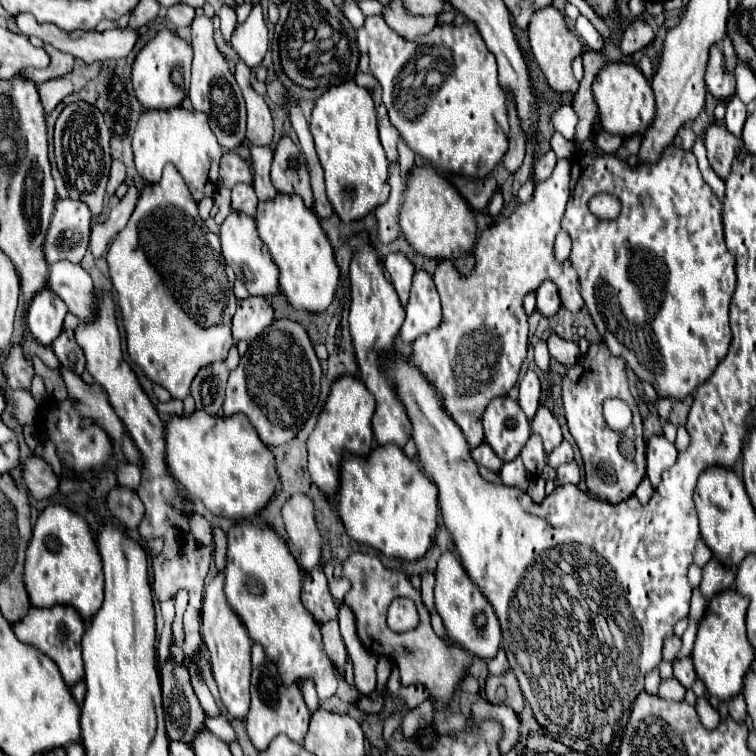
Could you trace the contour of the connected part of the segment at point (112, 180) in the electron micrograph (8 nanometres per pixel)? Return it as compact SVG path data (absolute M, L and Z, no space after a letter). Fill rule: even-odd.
M114 161L114 163L112 163L112 169L110 169L110 177L108 177L108 195L114 195L116 187L118 187L120 183L124 183L124 179L126 179L126 169L124 169L124 165L122 165L120 161Z

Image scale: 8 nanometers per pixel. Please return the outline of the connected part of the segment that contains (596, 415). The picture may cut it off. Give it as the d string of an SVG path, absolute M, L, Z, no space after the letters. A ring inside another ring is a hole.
M604 343L590 345L588 367L580 361L566 373L562 381L562 401L568 429L584 459L584 479L588 489L596 497L612 503L632 497L638 483L646 475L646 443L642 437L642 417L628 389L626 361L622 357L614 357ZM608 397L618 397L630 405L632 425L626 431L612 431L606 425L602 415L602 401Z

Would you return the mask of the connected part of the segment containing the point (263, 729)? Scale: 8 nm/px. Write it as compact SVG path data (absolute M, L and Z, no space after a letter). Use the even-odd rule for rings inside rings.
M264 661L264 665L260 665L258 669L252 671L252 685L250 685L250 697L252 697L252 705L246 717L246 729L250 735L250 741L254 743L254 747L258 751L266 751L270 741L278 735L278 733L286 733L292 741L302 743L308 731L308 721L310 721L310 711L306 709L306 703L302 699L300 687L298 685L282 685L280 675L274 667L272 661Z

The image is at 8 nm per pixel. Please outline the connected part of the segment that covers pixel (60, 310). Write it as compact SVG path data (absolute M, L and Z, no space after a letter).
M42 289L34 295L28 309L28 329L38 343L52 345L52 341L62 331L66 313L68 309L64 301L60 301L60 297L56 297L50 289Z

